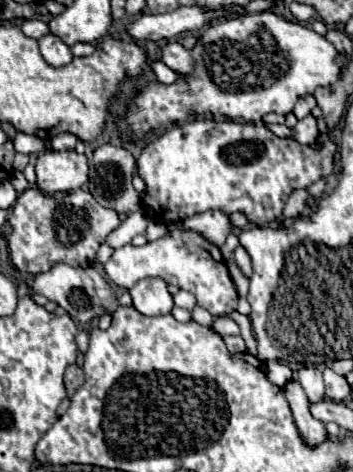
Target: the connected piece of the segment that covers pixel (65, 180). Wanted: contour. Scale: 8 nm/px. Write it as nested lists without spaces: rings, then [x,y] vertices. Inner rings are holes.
[[[45,151],[35,167],[37,185],[45,193],[75,191],[87,181],[87,157],[75,151]]]

